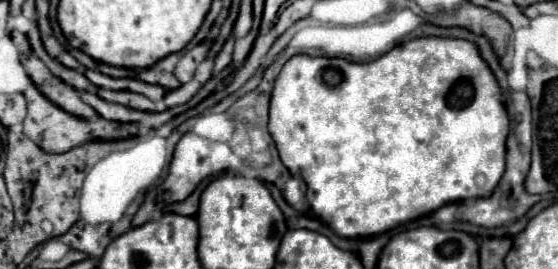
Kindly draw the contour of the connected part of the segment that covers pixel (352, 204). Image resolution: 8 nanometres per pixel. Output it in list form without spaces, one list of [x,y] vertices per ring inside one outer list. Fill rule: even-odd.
[[[427,36],[427,38],[413,38],[403,44],[397,44],[387,54],[371,60],[371,62],[349,62],[345,58],[313,58],[307,54],[297,54],[285,62],[281,68],[275,88],[271,94],[271,110],[269,110],[269,132],[277,144],[281,162],[289,168],[289,172],[297,178],[301,178],[307,184],[307,202],[311,204],[313,212],[327,222],[337,236],[343,238],[357,238],[357,236],[375,236],[389,232],[397,228],[399,224],[411,222],[419,216],[431,214],[437,208],[467,200],[467,198],[479,198],[479,196],[491,196],[495,190],[495,184],[499,184],[503,172],[505,172],[505,152],[507,152],[507,132],[509,132],[509,120],[507,110],[503,108],[501,100],[501,88],[497,84],[497,78],[493,76],[489,64],[481,58],[479,48],[461,38],[441,38],[441,36]],[[325,70],[339,70],[343,74],[343,80],[335,86],[327,84],[323,80]]]

